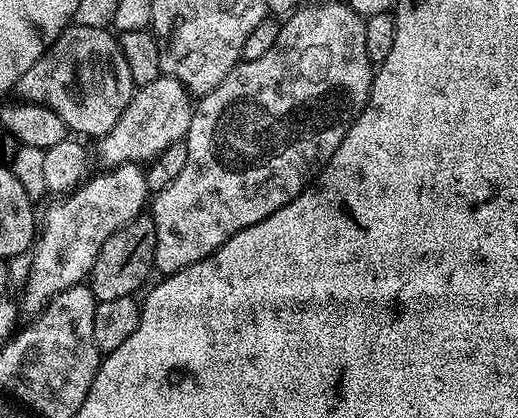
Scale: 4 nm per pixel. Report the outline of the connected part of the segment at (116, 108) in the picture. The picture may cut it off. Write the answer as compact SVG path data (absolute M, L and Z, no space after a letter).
M72 23L66 30L47 47L45 54L21 74L17 85L24 101L33 104L44 104L72 133L83 136L95 136L101 138L117 126L117 120L121 114L125 114L125 108L129 106L131 95L135 92L136 85L133 82L133 74L129 74L129 62L125 62L125 54L121 50L118 39L107 28L94 28L93 26L81 26Z

